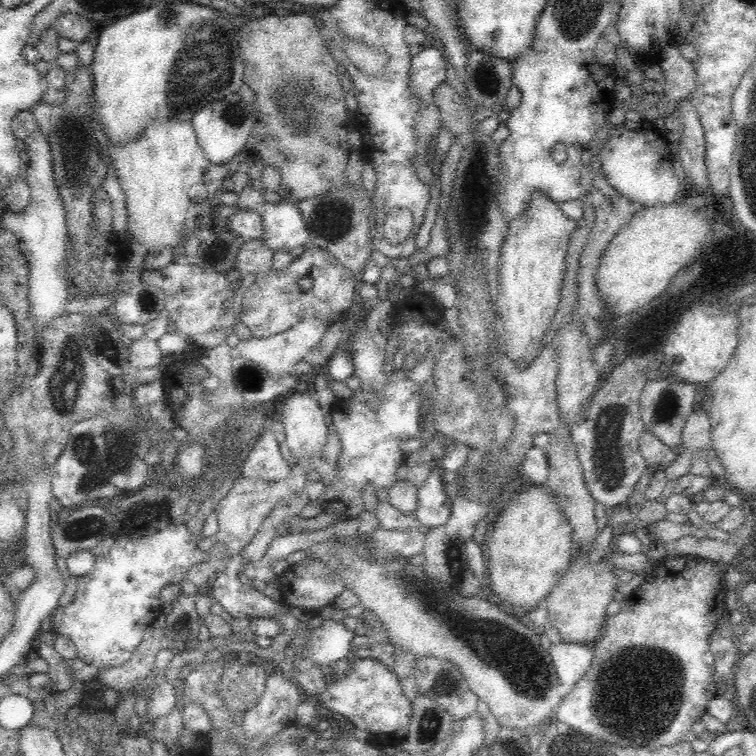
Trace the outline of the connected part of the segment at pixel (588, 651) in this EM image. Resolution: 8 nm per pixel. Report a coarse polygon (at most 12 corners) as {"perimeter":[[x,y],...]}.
{"perimeter":[[558,642],[550,648],[563,692],[591,665],[592,644]]}

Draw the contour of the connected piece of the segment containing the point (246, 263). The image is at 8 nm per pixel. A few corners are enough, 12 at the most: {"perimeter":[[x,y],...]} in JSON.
{"perimeter":[[262,238],[240,247],[241,274],[268,274],[273,254]]}

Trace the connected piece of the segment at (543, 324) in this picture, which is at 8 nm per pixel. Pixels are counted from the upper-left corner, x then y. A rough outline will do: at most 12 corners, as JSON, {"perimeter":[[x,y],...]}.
{"perimeter":[[542,193],[509,222],[496,268],[502,350],[534,362],[578,221]]}

